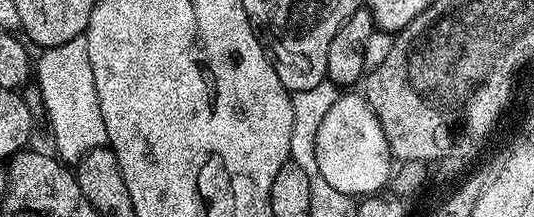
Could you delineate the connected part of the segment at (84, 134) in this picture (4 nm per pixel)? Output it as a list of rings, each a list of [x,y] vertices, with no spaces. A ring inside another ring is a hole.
[[[86,37],[66,40],[66,44],[47,47],[44,54],[34,62],[34,80],[40,84],[38,93],[44,112],[48,112],[48,124],[52,128],[52,138],[56,141],[55,157],[65,164],[75,164],[99,146],[108,146],[106,136],[106,120],[102,120],[102,112],[98,108],[98,88],[94,88],[94,68],[90,68],[90,48],[86,48]]]

